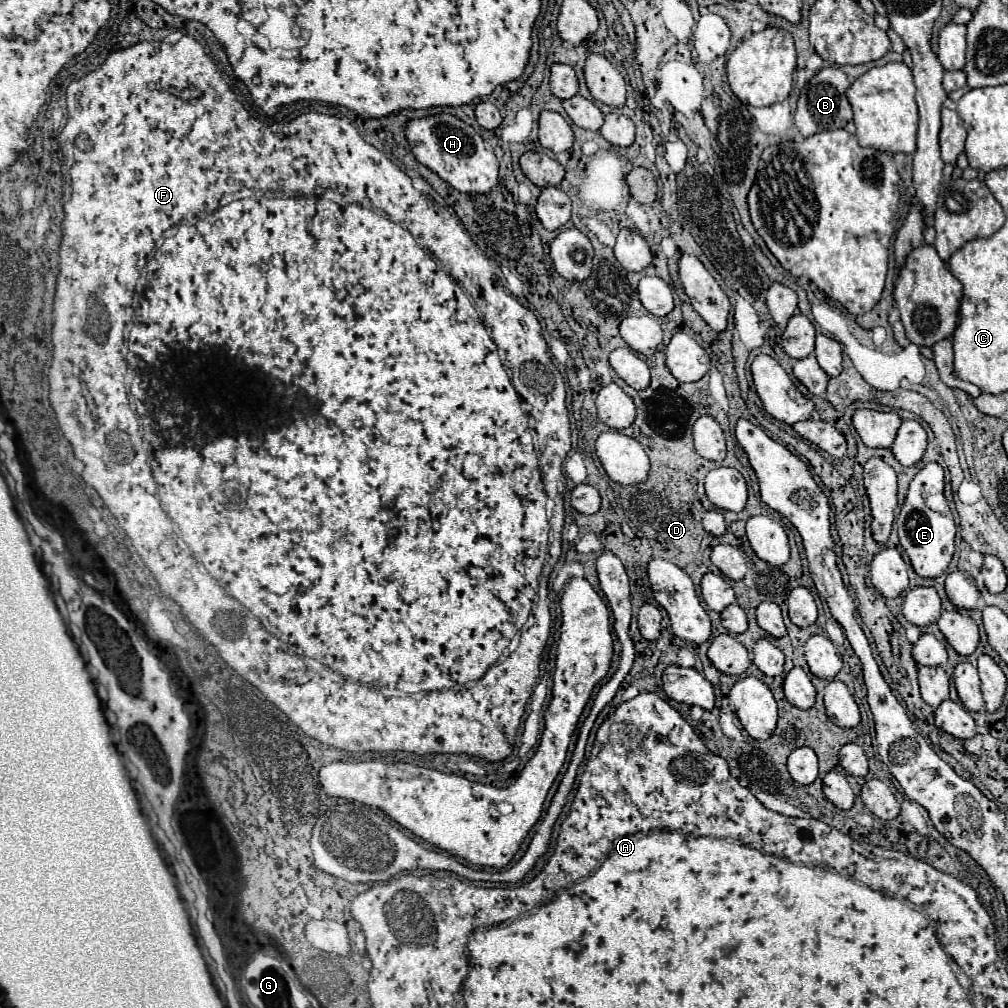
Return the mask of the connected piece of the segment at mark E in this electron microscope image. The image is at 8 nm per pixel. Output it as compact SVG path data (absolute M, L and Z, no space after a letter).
M935 461L927 463L917 471L913 481L909 483L907 497L897 515L899 543L911 559L911 567L921 577L939 577L945 573L951 557L953 557L953 537L955 537L955 521L953 513L943 495L943 467Z

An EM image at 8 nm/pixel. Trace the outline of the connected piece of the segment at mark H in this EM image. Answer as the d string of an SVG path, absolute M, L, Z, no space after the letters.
M447 113L431 115L409 121L405 135L415 159L437 173L453 189L461 193L489 193L499 183L497 157L491 145L487 145L469 123Z

